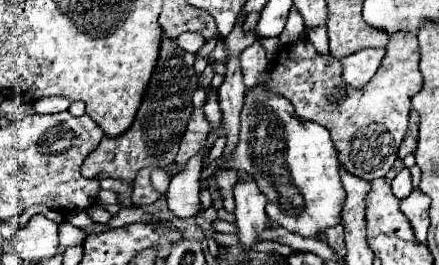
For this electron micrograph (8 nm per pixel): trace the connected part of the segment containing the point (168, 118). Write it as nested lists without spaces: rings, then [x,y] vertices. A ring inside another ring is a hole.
[[[164,36],[152,82],[146,90],[134,124],[118,138],[102,138],[100,146],[82,164],[84,178],[118,178],[122,182],[134,182],[138,170],[146,166],[166,168],[174,160],[180,138],[184,136],[186,122],[192,112],[192,94],[198,86],[198,76],[192,64],[194,54],[180,50],[176,46],[176,40]]]

